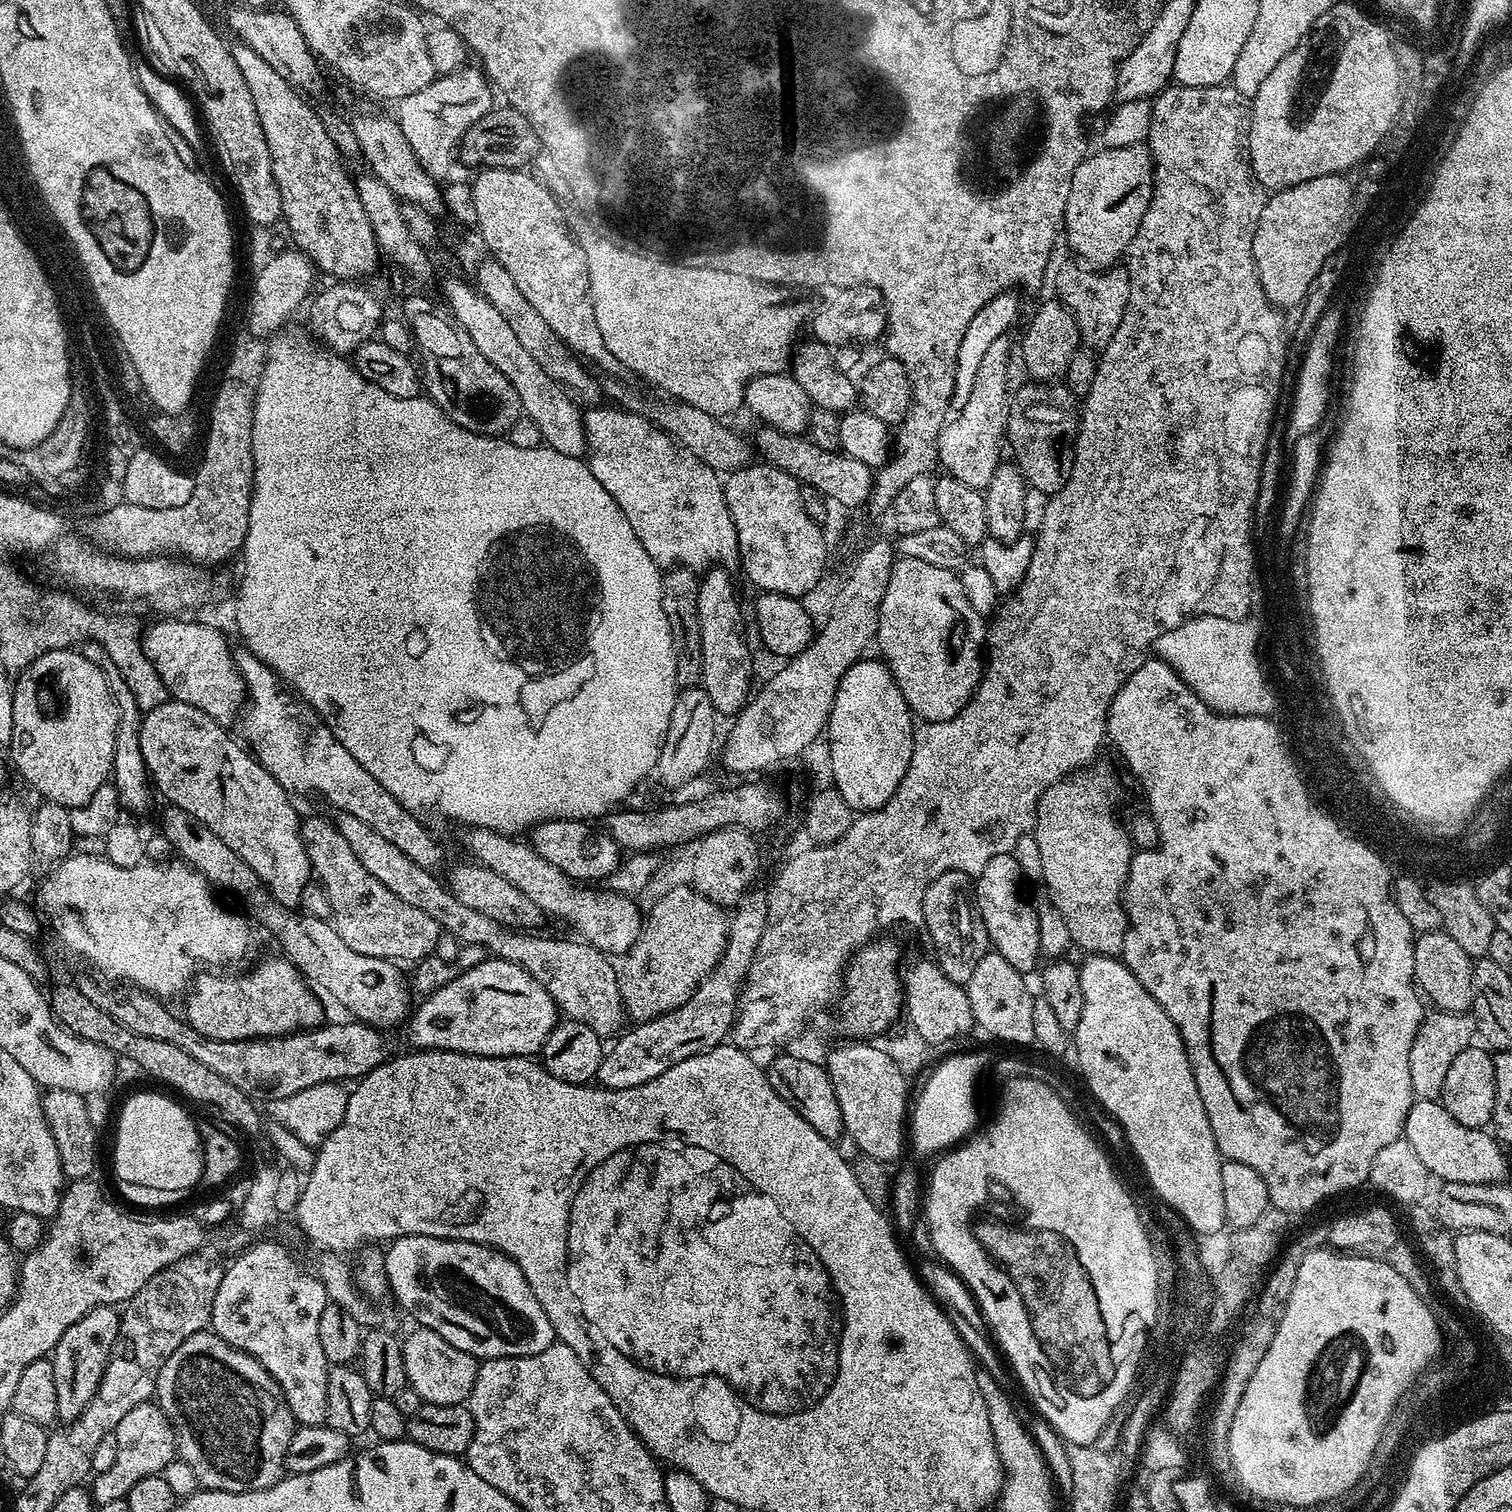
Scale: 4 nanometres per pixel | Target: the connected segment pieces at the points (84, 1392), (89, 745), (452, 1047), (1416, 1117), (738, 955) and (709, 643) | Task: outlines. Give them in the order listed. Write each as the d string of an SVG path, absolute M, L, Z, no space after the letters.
M98 1304L89 1308L86 1314L82 1314L82 1318L78 1318L78 1322L74 1322L64 1331L62 1338L58 1338L50 1359L54 1366L54 1387L61 1421L71 1422L78 1419L82 1410L90 1406L116 1345L119 1329L120 1312L113 1305Z
M75 647L50 650L38 657L31 668L19 673L12 690L12 701L14 730L10 751L25 782L40 798L50 803L57 803L66 809L86 806L86 802L94 798L98 786L109 783L116 731L120 725L116 698L110 694L110 686L106 686L100 665L90 662L90 658L86 658Z
M499 957L485 958L472 968L459 971L452 980L435 992L429 993L418 1009L413 1009L409 1020L399 1029L400 1038L413 1051L434 1048L448 1052L468 1053L471 1056L502 1057L537 1055L546 1038L556 1027L560 1011L549 992L533 976L516 963Z
M1413 1099L1404 1119L1402 1136L1410 1142L1410 1146L1414 1146L1429 1177L1436 1179L1437 1176L1437 1181L1445 1184L1502 1184L1509 1179L1505 1149L1495 1135L1483 1128L1471 1128L1462 1126L1462 1122L1454 1122L1439 1100Z
M749 891L735 905L734 911L736 913L732 912L730 916L724 955L713 971L697 986L696 992L681 1008L637 1023L633 1032L625 1031L615 1041L617 1044L605 1051L595 1079L599 1087L626 1090L630 1086L642 1086L658 1078L658 1074L666 1074L670 1066L699 1052L717 1048L729 1039L732 1024L736 1020L740 993L752 971L758 942L762 942L762 934L768 925L768 892Z
M713 566L699 577L698 614L702 634L702 674L700 684L721 717L735 717L750 699L752 688L752 656L744 641L744 612L732 585L727 567Z

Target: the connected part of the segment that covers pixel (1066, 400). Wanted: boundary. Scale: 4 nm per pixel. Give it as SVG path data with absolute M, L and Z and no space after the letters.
M1027 382L1011 393L1008 402L1008 421L1005 437L1014 452L1014 462L1023 474L1025 483L1035 492L1051 496L1068 480L1075 460L1075 434L1078 430L1078 398L1064 382Z

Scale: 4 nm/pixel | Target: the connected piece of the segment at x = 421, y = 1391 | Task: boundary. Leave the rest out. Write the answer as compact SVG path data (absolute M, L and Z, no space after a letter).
M413 1327L413 1332L403 1337L402 1354L406 1362L407 1387L413 1388L421 1401L426 1404L463 1404L474 1390L474 1378L478 1367L477 1357L466 1354L466 1350L458 1350L458 1346L450 1346L442 1334L433 1328Z

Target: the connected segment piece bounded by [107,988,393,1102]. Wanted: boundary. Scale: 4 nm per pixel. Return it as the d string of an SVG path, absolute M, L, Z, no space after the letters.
M140 988L129 989L120 1002L110 1004L107 1007L111 1017L124 1028L130 1029L132 1033L156 1038L158 1041L176 1046L216 1074L221 1074L222 1078L226 1078L232 1085L238 1086L243 1092L264 1102L284 1099L319 1083L347 1082L346 1080L350 1078L358 1080L368 1072L372 1072L378 1064L383 1064L393 1051L393 1049L391 1050L392 1040L388 1037L391 1035L357 1020L348 1020L346 1024L330 1024L328 1026L324 1024L314 1029L289 1033L286 1036L257 1037L254 1040L208 1040L200 1036L193 1027L190 1027L185 1019L179 1015L176 1017L170 1014L167 1008L168 1006L162 1000Z

